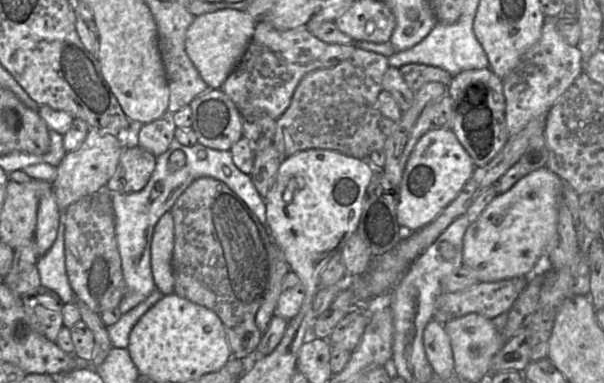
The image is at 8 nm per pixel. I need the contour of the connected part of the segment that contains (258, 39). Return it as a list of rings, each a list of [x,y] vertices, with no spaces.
[[[268,20],[256,23],[253,37],[236,68],[221,86],[242,116],[266,113],[277,120],[291,103],[302,78],[311,71],[331,68],[348,59],[354,44],[330,44],[317,39],[307,28],[276,29]]]

